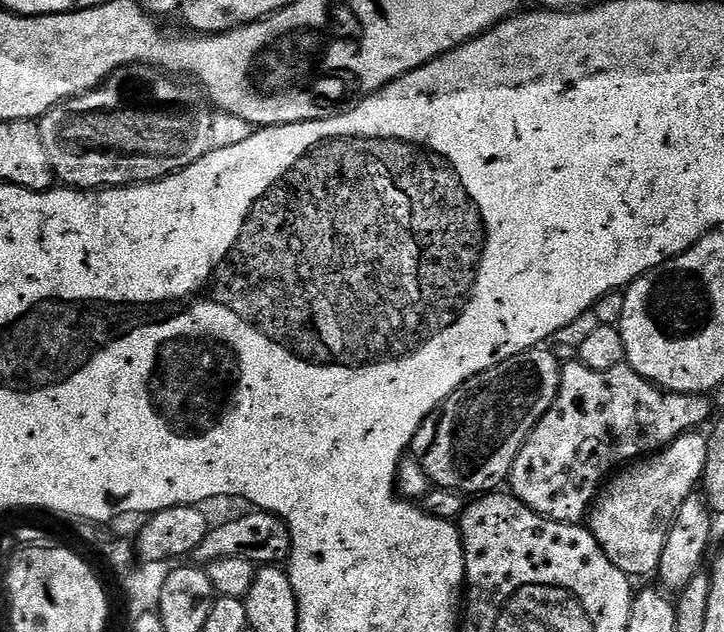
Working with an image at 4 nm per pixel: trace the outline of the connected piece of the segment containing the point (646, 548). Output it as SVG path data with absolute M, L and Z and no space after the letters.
M700 430L683 432L677 440L664 445L655 454L617 471L601 487L586 517L587 527L610 558L610 562L614 562L614 566L621 568L630 578L648 576L651 572L653 575L659 569L664 539L668 537L668 525L676 517L678 506L682 506L684 499L697 491L698 485L704 479L708 436L702 433L703 431Z

